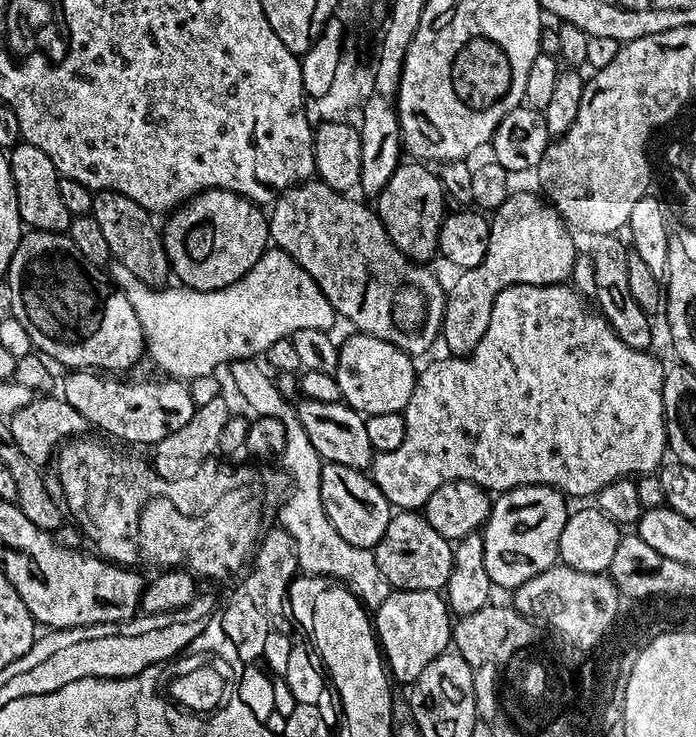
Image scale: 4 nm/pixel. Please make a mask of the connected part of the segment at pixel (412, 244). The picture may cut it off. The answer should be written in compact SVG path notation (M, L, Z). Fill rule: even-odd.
M402 162L394 174L390 174L390 180L374 200L374 211L394 246L403 256L417 262L428 262L432 255L437 255L440 223L446 215L444 187L439 175L428 168L431 167L424 162Z

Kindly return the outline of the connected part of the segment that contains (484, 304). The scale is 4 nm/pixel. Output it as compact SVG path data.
M514 190L508 194L506 201L493 211L489 219L490 238L487 239L486 257L478 266L459 271L454 282L449 283L445 291L443 326L440 338L442 344L444 340L444 346L449 351L447 353L455 359L471 356L474 349L477 348L478 342L482 340L482 335L486 334L486 330L489 329L490 312L493 309L497 294L501 293L502 290L522 284L526 286L562 284L571 277L574 262L578 255L576 244L572 241L573 233L547 199L541 198L535 191L533 192L516 192Z

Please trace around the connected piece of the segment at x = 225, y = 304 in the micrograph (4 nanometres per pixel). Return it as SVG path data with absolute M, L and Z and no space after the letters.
M275 246L265 248L258 262L254 262L254 266L250 266L250 270L238 282L209 292L183 286L164 286L157 290L143 284L115 259L109 263L106 275L119 292L126 294L130 306L134 306L134 314L138 314L147 359L152 359L164 371L161 373L181 382L189 382L199 375L213 374L218 370L216 368L223 369L233 360L259 357L259 352L274 347L279 340L287 341L298 330L322 330L331 333L332 327L338 323L336 311L330 306L326 294L322 294L314 278L310 278L310 274L306 274L306 270L302 270L302 266L298 266L298 262L290 258L290 254Z

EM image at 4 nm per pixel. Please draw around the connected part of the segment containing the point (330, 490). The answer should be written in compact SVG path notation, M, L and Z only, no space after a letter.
M325 463L322 470L322 506L338 534L350 542L350 546L375 549L376 543L386 534L386 526L391 522L394 509L388 503L382 490L372 480L371 475L361 469Z

